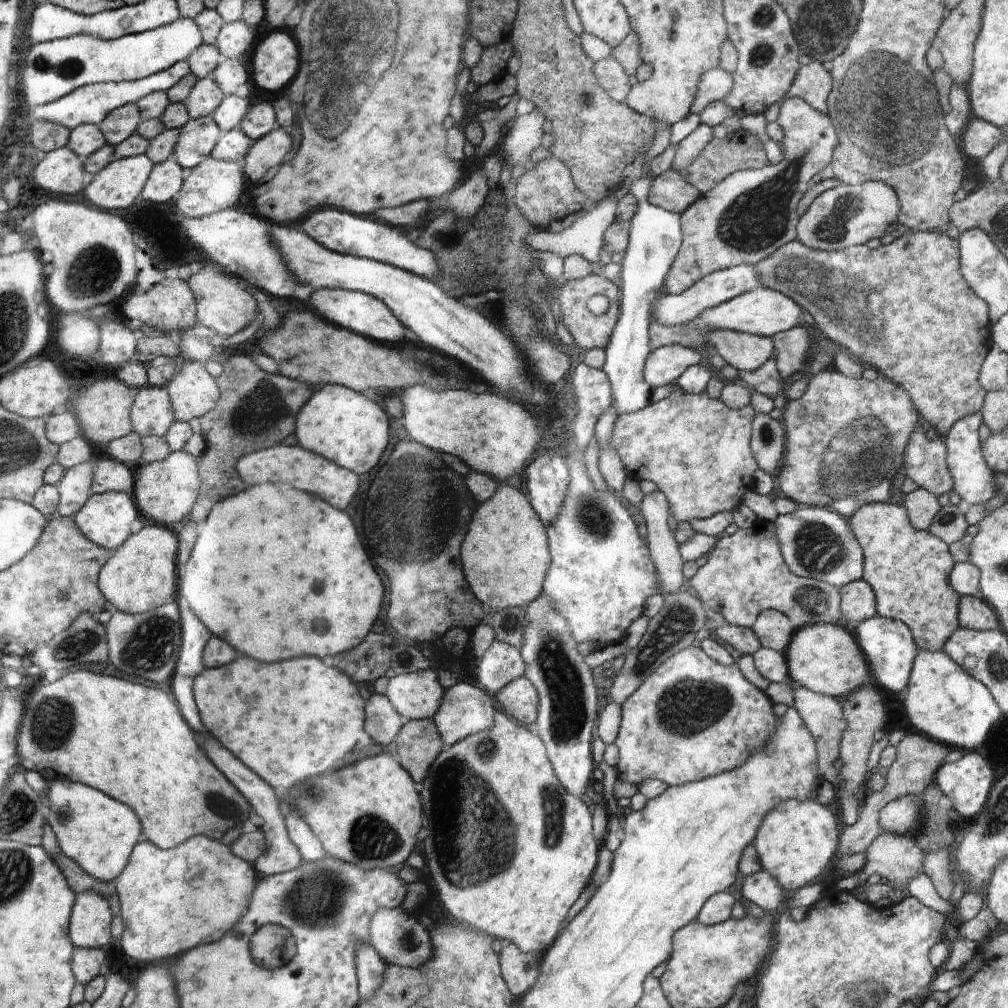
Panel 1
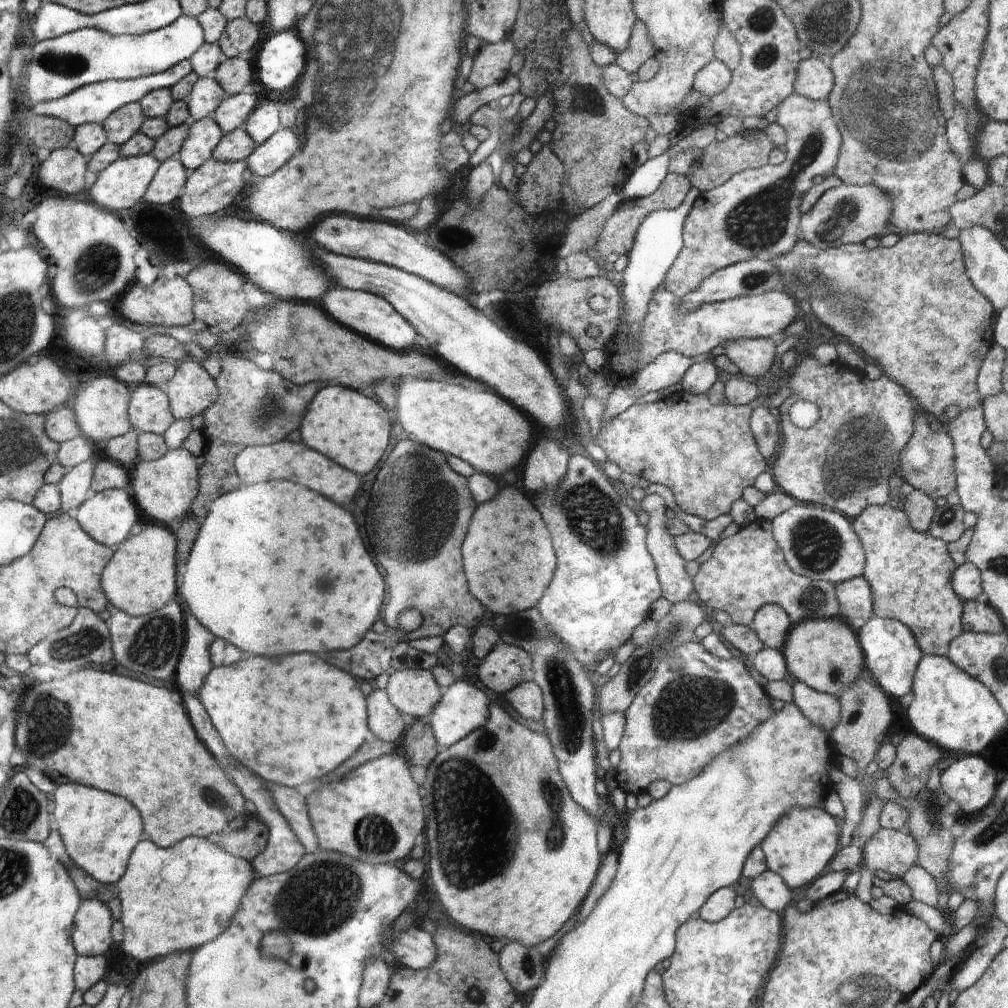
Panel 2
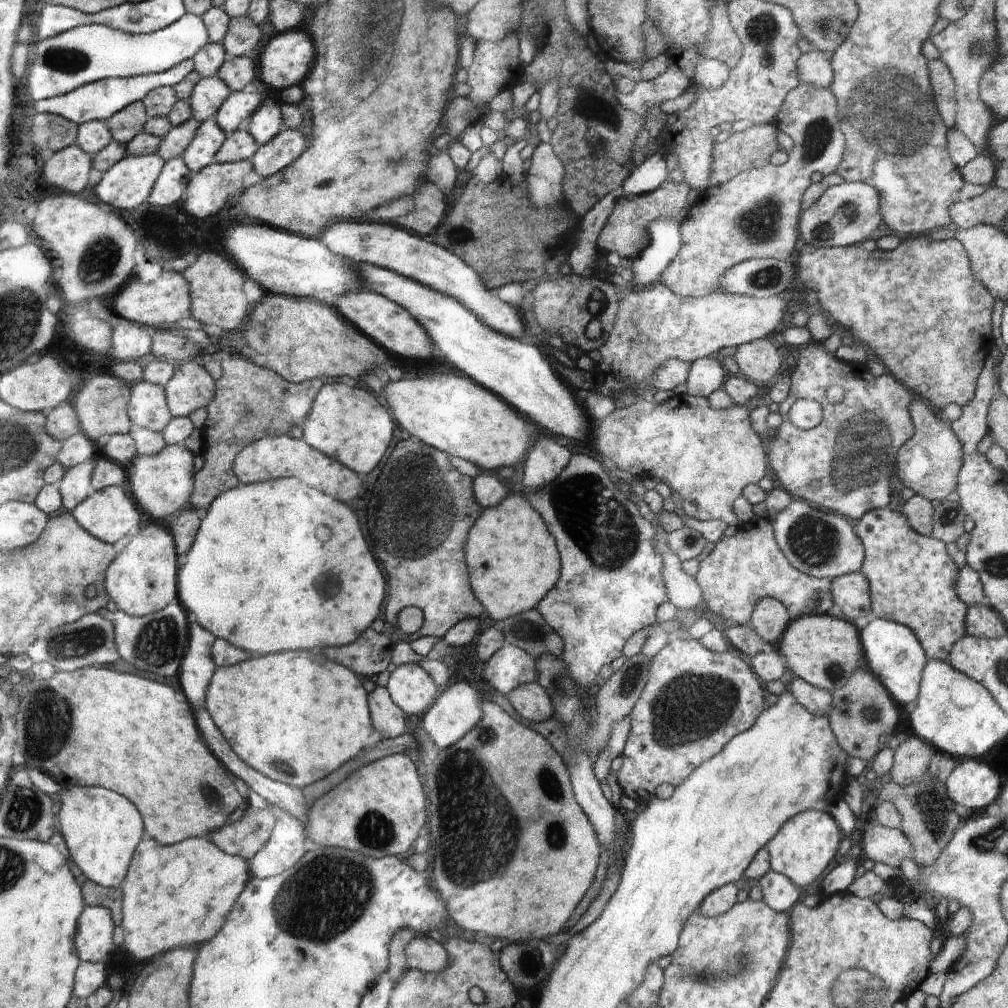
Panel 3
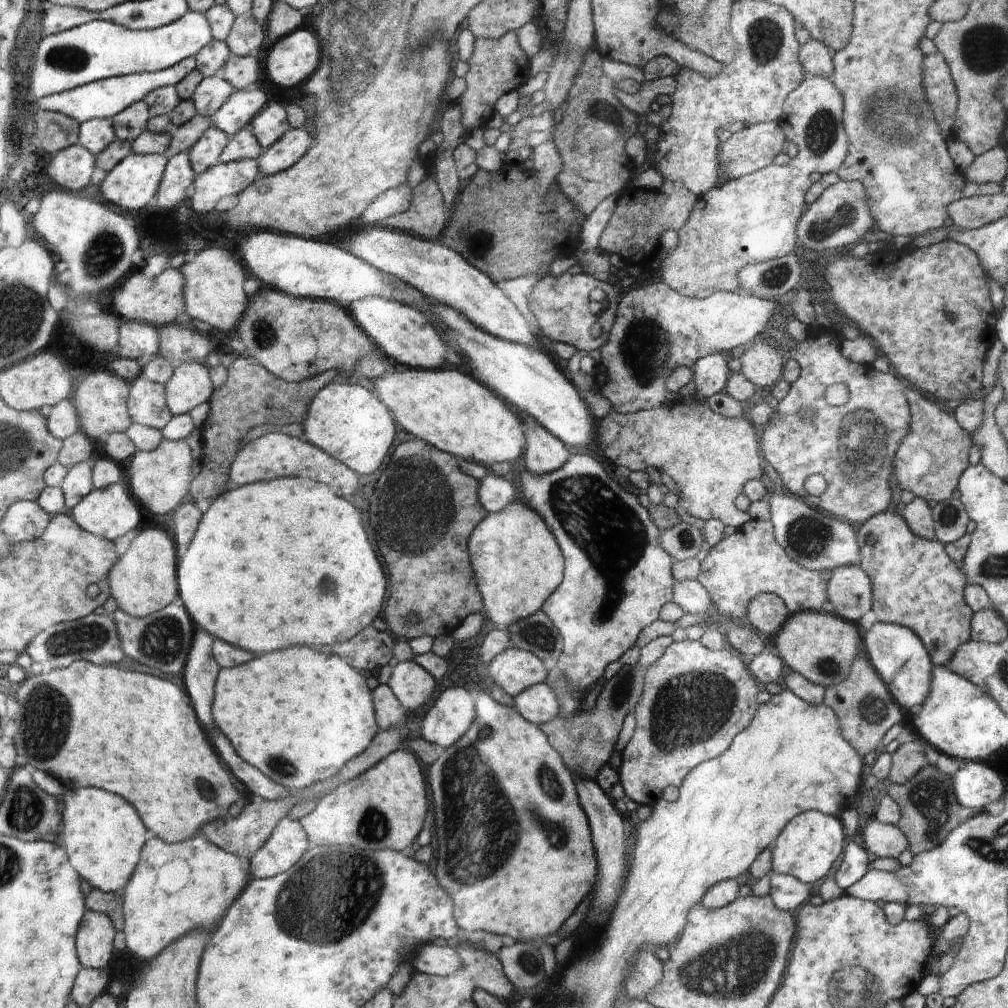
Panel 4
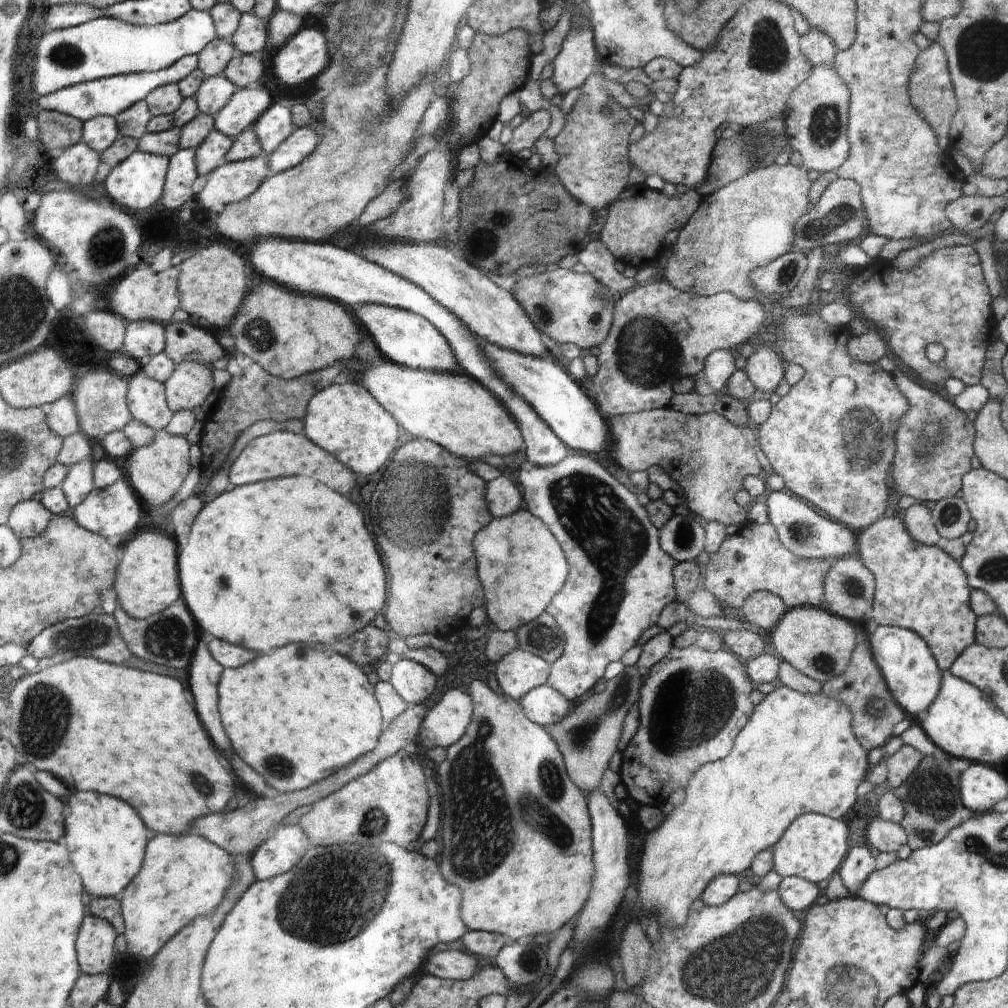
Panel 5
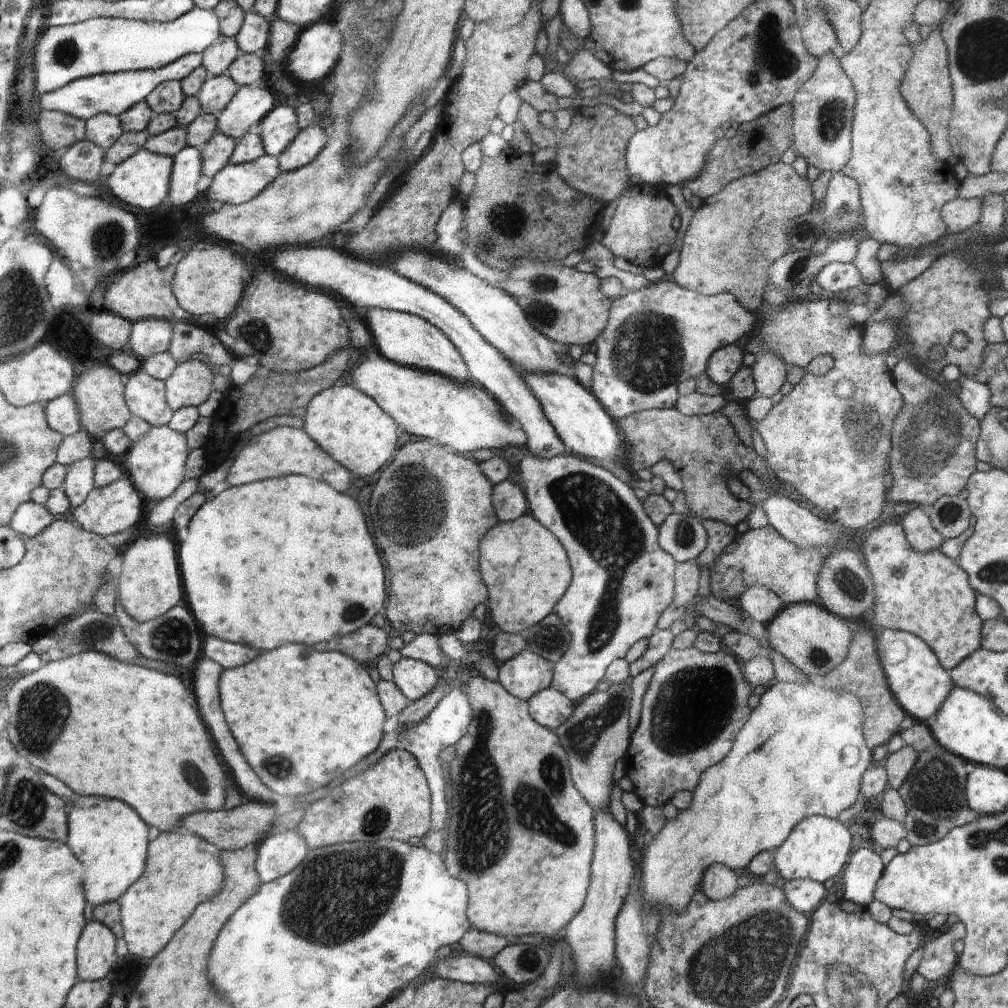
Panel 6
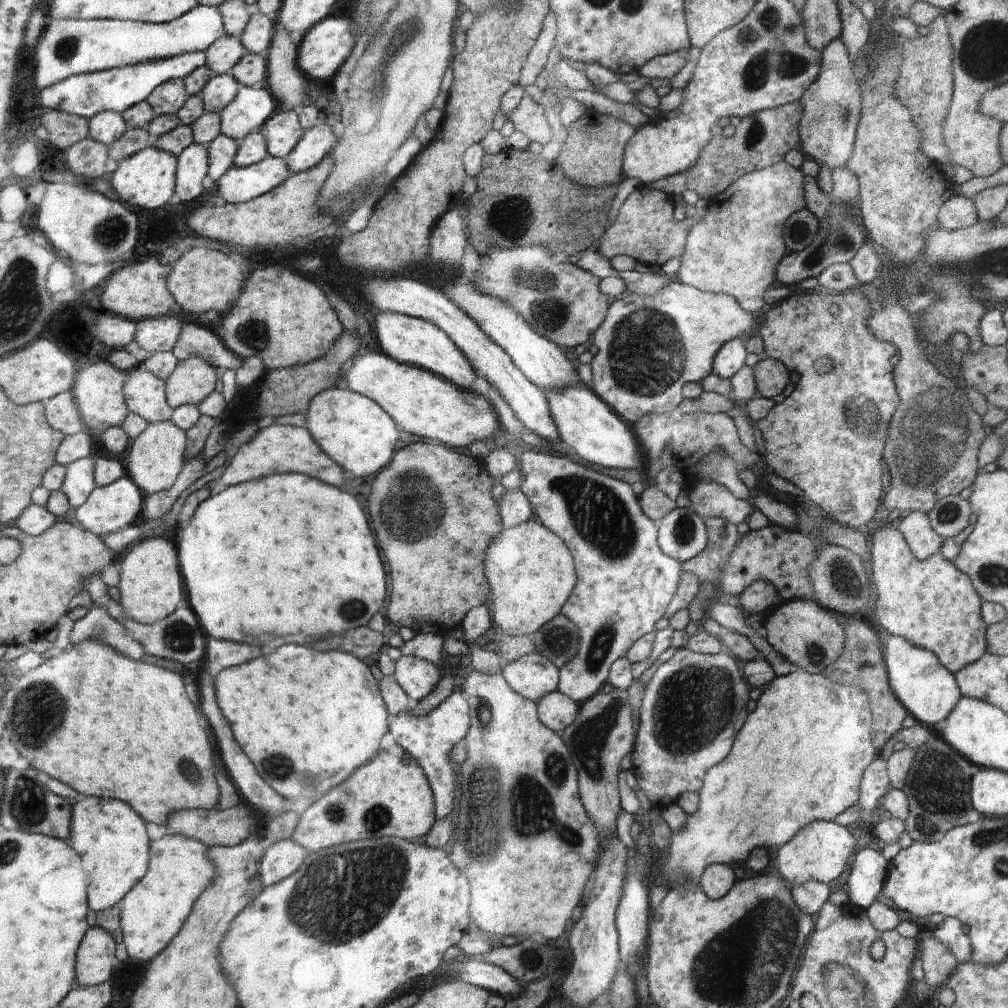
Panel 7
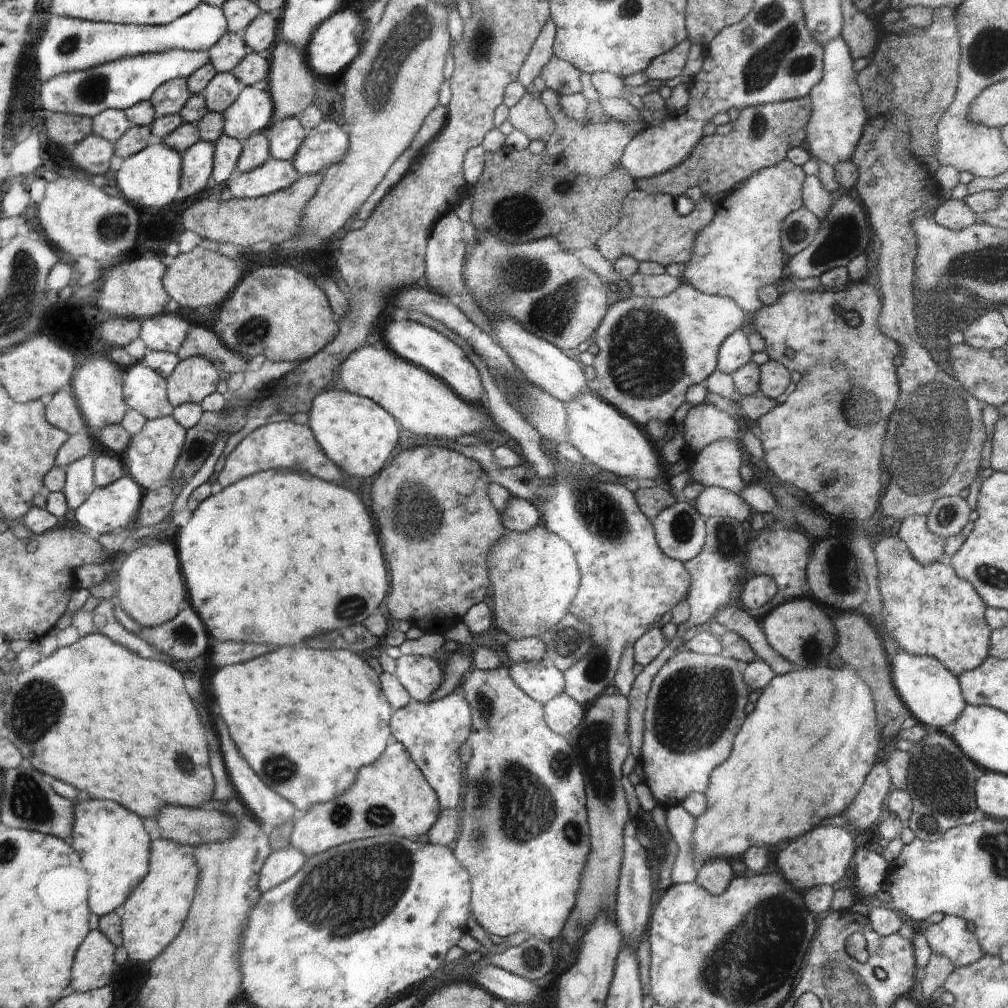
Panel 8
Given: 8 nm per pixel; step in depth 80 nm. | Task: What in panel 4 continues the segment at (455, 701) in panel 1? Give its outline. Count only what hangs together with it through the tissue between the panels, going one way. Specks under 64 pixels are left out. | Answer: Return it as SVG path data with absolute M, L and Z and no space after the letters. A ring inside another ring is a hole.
M460 686L446 688L426 712L420 736L428 743L446 749L467 733L474 718L476 710L470 692Z

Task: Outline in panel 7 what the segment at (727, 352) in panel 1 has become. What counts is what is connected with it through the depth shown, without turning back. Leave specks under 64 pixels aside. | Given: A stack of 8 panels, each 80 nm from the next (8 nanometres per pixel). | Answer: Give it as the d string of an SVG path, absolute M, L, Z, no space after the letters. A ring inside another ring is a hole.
M766 357L754 366L758 394L764 398L776 398L789 384L790 371L779 360Z

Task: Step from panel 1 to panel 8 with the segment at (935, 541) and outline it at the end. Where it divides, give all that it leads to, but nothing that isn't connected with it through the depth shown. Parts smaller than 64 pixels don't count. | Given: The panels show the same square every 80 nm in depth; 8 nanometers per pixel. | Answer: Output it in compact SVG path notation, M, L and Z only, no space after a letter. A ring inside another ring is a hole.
M878 533L873 536L877 560L877 579L880 591L881 620L888 635L910 654L930 655L939 659L952 674L958 676L967 670L978 668L990 656L990 640L993 633L984 618L986 603L980 598L968 579L960 578L944 560L924 566L912 554L907 543L896 533Z

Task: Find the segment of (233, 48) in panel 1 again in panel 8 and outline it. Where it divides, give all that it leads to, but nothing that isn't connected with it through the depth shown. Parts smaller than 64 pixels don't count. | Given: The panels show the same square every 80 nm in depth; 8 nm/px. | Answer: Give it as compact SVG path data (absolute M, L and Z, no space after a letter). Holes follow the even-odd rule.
M260 11L246 27L245 34L242 37L248 48L260 54L260 52L270 50L274 40L278 40L279 25L278 14Z

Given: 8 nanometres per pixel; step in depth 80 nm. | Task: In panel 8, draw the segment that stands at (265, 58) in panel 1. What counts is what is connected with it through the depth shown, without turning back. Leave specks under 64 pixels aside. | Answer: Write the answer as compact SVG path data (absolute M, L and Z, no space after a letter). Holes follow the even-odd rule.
M346 7L327 18L316 30L316 34L314 34L314 38L306 50L306 60L313 72L320 74L320 76L326 76L326 78L342 72L348 64L351 64L352 58L358 56L360 36L362 36L362 20L354 12L354 8Z

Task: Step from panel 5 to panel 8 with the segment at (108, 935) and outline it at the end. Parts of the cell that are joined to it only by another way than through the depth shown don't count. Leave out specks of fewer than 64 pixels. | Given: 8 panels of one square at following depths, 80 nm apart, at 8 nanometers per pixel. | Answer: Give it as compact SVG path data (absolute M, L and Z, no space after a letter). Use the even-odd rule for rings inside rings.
M98 926L82 941L71 968L72 991L91 991L106 986L114 970L114 943Z

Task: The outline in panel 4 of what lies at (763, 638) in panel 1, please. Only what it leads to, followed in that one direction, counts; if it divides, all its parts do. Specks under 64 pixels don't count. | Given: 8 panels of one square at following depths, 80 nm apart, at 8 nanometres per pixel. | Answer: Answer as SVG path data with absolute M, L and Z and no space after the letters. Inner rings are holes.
M772 593L755 596L747 608L747 624L763 637L778 633L789 616L784 601Z

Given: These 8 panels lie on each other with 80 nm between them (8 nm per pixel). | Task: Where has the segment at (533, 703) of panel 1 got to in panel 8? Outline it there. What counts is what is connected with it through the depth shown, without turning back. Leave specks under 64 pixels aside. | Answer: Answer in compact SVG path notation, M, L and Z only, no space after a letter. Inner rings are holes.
M564 693L554 697L544 705L544 718L547 725L556 734L564 735L568 738L569 734L580 724L584 716L585 709L579 702L570 698Z

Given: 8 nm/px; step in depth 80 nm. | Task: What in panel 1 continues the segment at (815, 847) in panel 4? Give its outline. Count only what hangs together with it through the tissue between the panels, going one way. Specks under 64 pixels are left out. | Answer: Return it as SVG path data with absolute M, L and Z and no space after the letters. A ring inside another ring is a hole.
M816 799L780 801L778 806L763 818L762 825L759 826L759 832L756 833L752 844L757 850L762 869L770 874L771 877L774 877L783 888L785 894L789 895L798 892L798 888L802 889L802 886L806 886L806 884L810 885L810 882L814 882L824 872L824 868L828 866L828 862L834 856L836 846L838 846L836 818L830 812L830 808L826 808L826 805L818 804Z

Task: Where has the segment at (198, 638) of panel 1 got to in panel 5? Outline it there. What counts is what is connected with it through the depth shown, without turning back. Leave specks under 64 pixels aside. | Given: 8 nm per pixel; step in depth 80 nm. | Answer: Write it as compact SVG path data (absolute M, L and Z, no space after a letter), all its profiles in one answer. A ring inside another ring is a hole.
M208 640L200 641L196 646L194 657L189 666L189 683L193 697L196 699L196 710L207 726L208 734L215 739L216 746L229 756L234 753L230 739L224 732L218 712L218 683L223 673L223 666L214 660L207 647Z

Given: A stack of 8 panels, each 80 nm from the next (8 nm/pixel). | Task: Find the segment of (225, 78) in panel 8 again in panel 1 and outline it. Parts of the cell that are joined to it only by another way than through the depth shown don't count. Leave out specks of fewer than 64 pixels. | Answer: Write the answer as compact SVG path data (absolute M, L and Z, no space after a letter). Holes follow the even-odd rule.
M208 77L197 79L184 103L190 118L197 119L212 114L224 97L214 79Z

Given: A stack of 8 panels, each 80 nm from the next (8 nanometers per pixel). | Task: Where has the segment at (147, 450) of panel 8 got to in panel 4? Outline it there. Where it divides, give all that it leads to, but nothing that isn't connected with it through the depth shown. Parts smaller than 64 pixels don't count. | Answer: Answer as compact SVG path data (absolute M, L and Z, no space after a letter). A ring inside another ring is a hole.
M164 439L161 445L153 451L136 451L126 464L129 473L129 485L132 486L132 492L144 503L152 515L163 516L176 510L176 506L182 502L182 498L188 494L188 488L191 488L190 480L193 475L190 474L192 466L192 456L190 448L185 439L177 441L167 441Z

